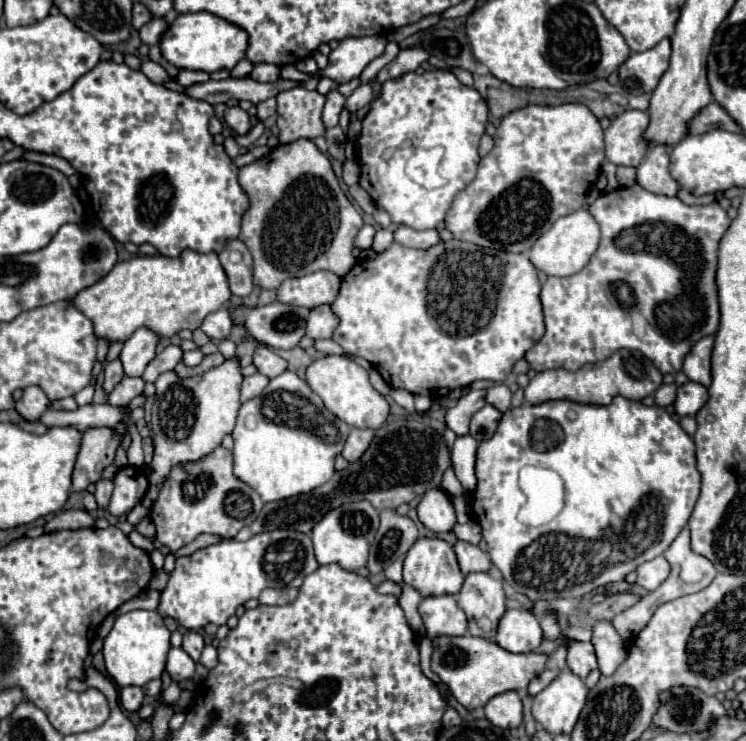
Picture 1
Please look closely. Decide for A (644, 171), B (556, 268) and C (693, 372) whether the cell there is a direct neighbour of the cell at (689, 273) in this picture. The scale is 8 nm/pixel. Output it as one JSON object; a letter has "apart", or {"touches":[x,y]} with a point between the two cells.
{"A":{"touches":[654,192]},"B":{"touches":[590,257]},"C":{"touches":[693,346]}}

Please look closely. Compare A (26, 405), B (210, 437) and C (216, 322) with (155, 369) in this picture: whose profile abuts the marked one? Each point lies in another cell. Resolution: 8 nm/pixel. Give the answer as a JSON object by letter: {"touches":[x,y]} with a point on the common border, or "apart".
{"A":"apart","B":{"touches":[162,373]},"C":"apart"}

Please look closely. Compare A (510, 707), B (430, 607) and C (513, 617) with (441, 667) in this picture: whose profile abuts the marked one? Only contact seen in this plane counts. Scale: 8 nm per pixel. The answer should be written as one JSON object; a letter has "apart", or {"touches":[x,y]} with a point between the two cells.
{"A":{"touches":[499,694]},"B":{"touches":[449,636]},"C":{"touches":[510,651]}}

